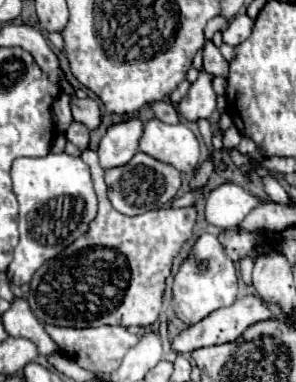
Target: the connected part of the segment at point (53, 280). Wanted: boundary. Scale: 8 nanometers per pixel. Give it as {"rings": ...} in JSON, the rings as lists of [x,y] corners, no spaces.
{"rings":[[[86,149],[82,159],[92,169],[98,195],[98,215],[90,223],[90,233],[82,235],[74,245],[66,247],[34,273],[28,293],[30,309],[40,321],[56,327],[150,327],[156,323],[162,309],[164,283],[170,275],[172,259],[192,237],[196,209],[168,207],[152,209],[136,217],[122,215],[110,205],[98,155],[92,149]]]}

